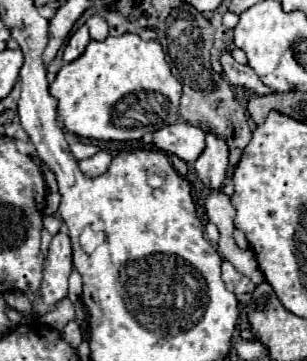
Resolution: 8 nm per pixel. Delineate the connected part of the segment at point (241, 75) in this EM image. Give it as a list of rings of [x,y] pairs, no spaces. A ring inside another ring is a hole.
[[[224,51],[224,53],[220,55],[220,65],[222,65],[224,75],[228,77],[230,85],[242,85],[242,87],[246,87],[246,89],[250,89],[250,91],[254,91],[254,93],[260,93],[260,95],[272,93],[272,89],[266,87],[266,85],[258,79],[258,75],[256,75],[248,65],[236,63],[228,51]]]

